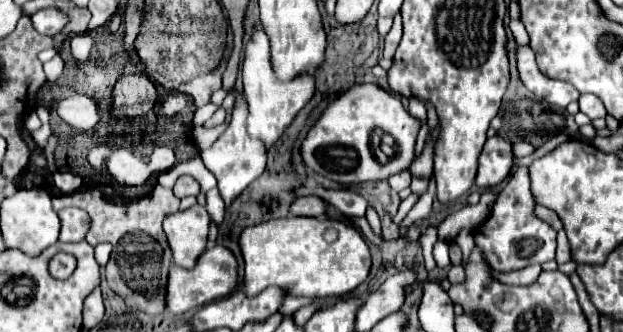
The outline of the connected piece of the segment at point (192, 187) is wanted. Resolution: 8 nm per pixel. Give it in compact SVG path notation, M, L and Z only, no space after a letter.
M179 176L173 188L173 194L177 198L185 198L185 196L197 196L199 194L199 182L193 176Z

